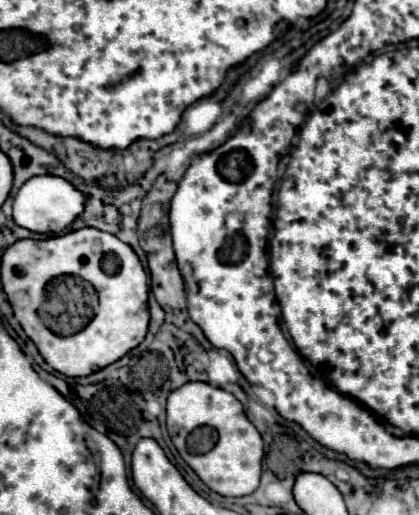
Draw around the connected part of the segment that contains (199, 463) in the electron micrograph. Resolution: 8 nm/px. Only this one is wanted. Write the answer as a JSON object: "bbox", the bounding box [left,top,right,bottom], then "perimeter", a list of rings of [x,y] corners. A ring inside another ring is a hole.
{"bbox":[166,382,263,496],"perimeter":[[[187,382],[185,386],[173,390],[167,398],[166,425],[181,458],[213,492],[221,496],[247,496],[257,490],[261,478],[263,440],[257,428],[245,416],[241,402],[233,394],[205,382]],[[199,426],[207,426],[209,434],[217,434],[213,436],[213,442],[209,438],[207,444],[215,446],[205,454],[193,454],[193,448],[187,446],[189,434]]]}

